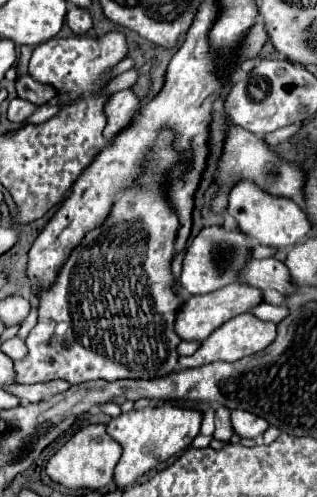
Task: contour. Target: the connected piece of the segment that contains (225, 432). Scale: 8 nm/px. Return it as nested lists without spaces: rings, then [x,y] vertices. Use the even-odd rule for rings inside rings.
[[[223,406],[215,412],[215,434],[213,434],[213,438],[217,438],[217,440],[225,440],[225,442],[231,440],[231,436],[233,436],[233,428],[231,428],[229,414],[231,414],[231,410],[227,410],[227,408],[223,408]]]

